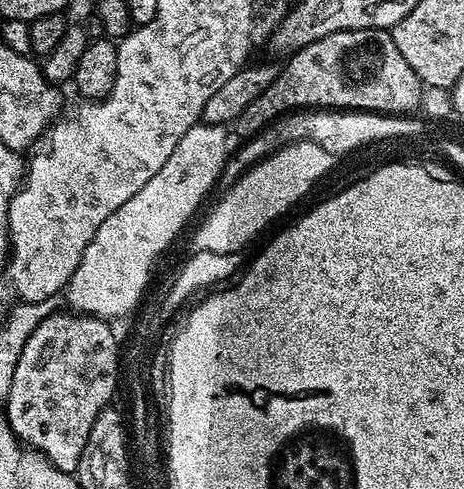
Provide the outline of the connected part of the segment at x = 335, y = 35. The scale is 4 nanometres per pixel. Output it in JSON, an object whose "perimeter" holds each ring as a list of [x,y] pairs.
{"perimeter":[[[340,30],[323,36],[323,40],[315,40],[307,44],[303,49],[296,51],[293,58],[284,67],[277,71],[277,79],[259,96],[243,108],[243,112],[237,117],[235,129],[238,139],[252,138],[260,132],[264,126],[268,126],[274,118],[281,117],[286,112],[292,112],[298,108],[340,108],[345,112],[381,111],[382,109],[400,110],[404,107],[408,112],[413,112],[420,107],[423,93],[423,83],[419,76],[403,60],[399,48],[395,48],[395,40],[389,30]]]}

